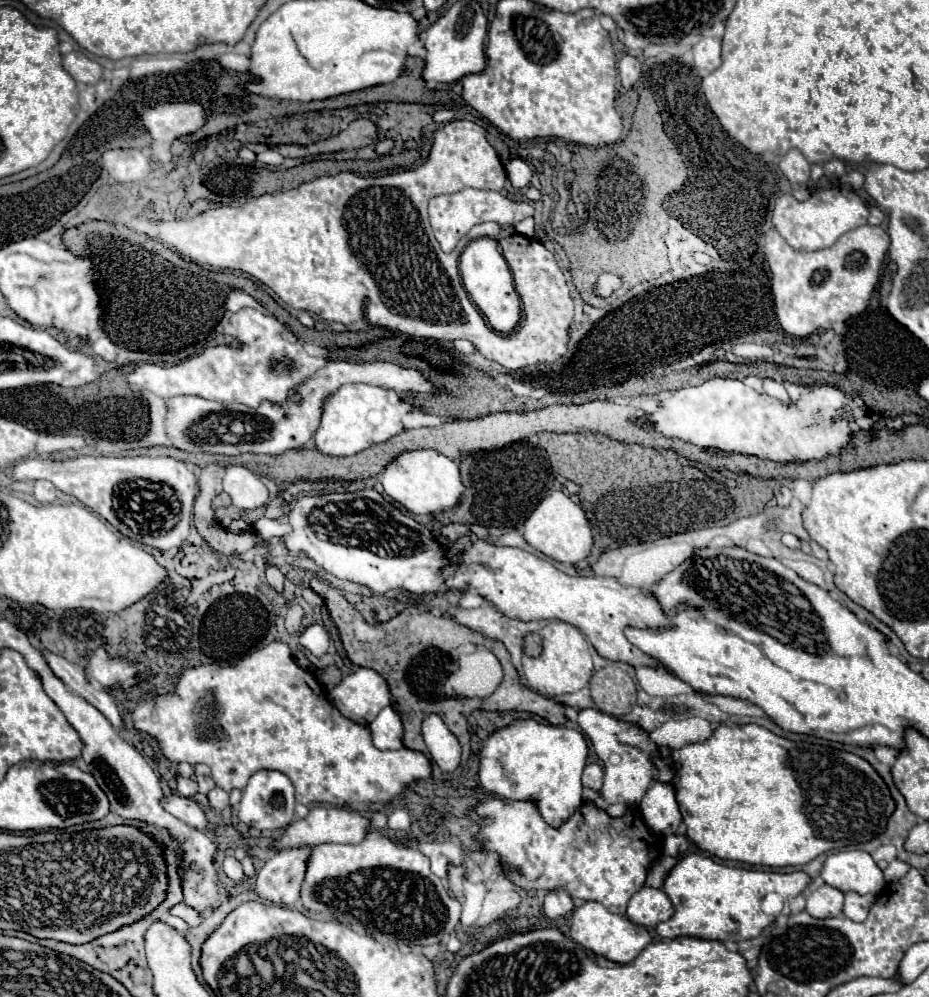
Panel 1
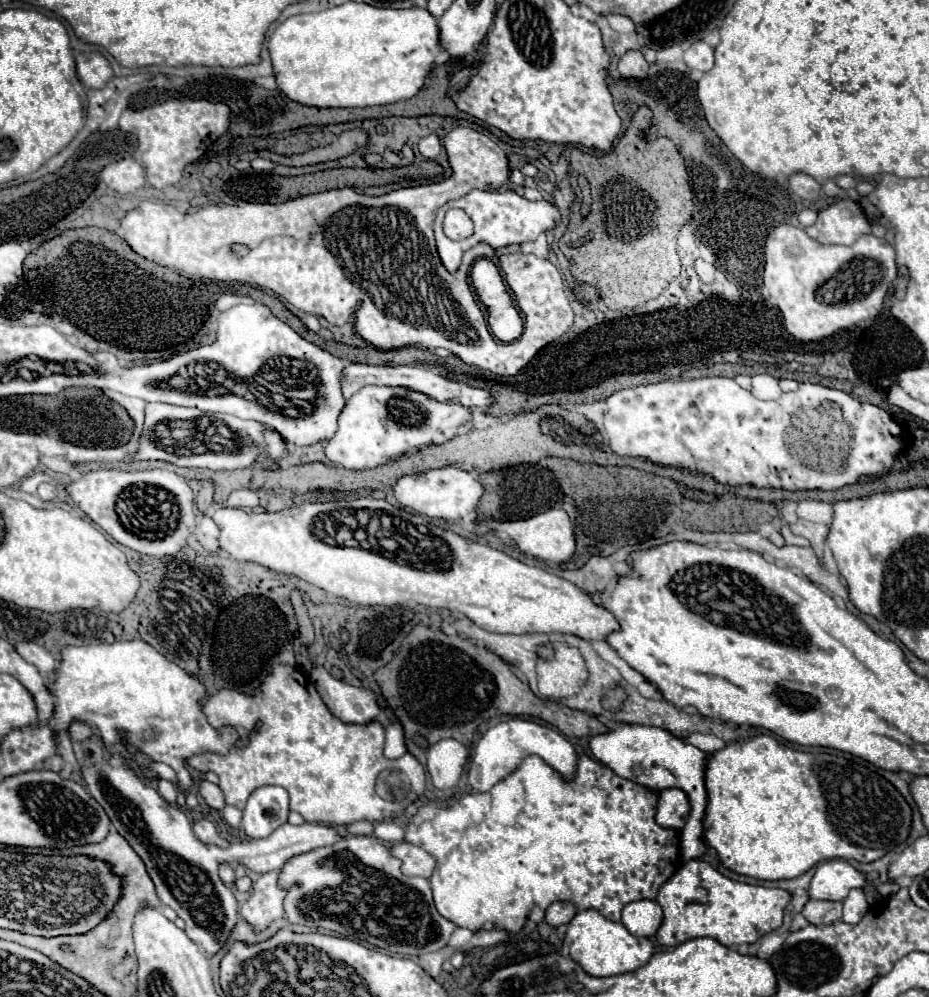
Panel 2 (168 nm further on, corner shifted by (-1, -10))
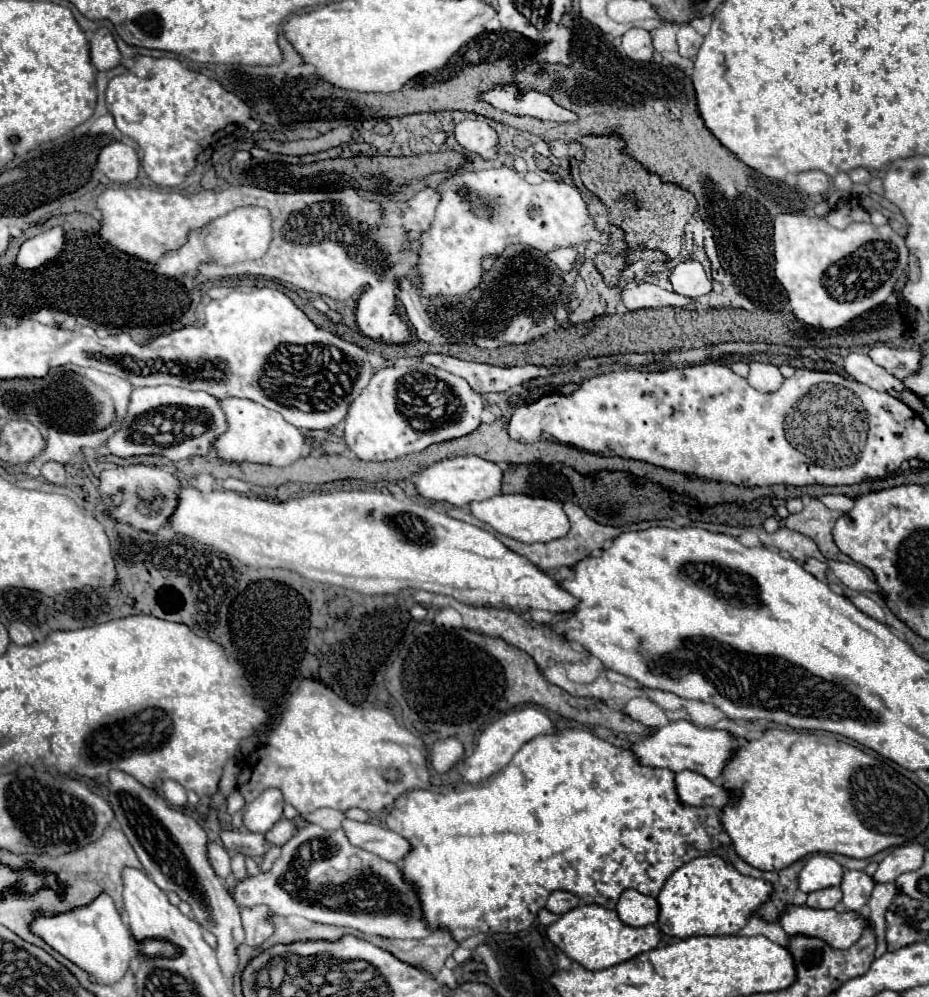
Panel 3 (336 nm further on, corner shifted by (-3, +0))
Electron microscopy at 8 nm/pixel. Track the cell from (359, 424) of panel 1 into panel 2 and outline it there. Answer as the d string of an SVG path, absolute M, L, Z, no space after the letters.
M365 386L353 394L341 416L335 436L327 442L325 454L331 462L341 464L349 470L371 470L389 460L399 460L405 454L419 452L429 444L449 442L457 428L473 418L471 410L453 404L439 402L423 392L413 392L409 388L389 388L389 386Z

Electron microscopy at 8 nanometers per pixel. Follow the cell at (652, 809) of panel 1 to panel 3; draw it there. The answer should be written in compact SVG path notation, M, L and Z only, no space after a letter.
M683 770L675 776L675 788L677 788L679 802L683 806L723 808L731 800L731 794L727 790L723 790L721 786L713 784L711 780L691 770Z

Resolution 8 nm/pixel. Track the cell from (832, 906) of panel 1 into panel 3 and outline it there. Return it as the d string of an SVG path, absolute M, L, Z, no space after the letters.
M837 886L835 888L823 888L823 890L809 894L807 906L817 908L817 910L831 910L841 902L841 898L843 898L841 888L837 888Z

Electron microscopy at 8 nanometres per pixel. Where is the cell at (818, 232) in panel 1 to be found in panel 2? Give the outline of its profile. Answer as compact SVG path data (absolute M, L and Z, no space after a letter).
M837 200L829 206L825 206L821 212L819 212L819 218L813 226L805 228L805 232L815 238L817 242L821 244L853 244L859 236L863 234L871 234L871 224L867 220L867 216L863 214L861 206L853 200Z

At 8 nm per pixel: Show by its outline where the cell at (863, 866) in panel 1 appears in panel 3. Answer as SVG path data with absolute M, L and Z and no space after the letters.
M815 853L806 860L807 864L799 874L799 890L815 892L841 884L845 868L829 854Z

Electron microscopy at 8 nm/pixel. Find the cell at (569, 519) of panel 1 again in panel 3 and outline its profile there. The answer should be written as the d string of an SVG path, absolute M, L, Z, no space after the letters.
M497 494L483 502L471 502L469 508L477 520L487 522L495 532L515 538L519 542L527 542L527 544L551 542L551 540L563 538L569 532L569 518L557 500L527 498L523 494L507 494L507 496Z

